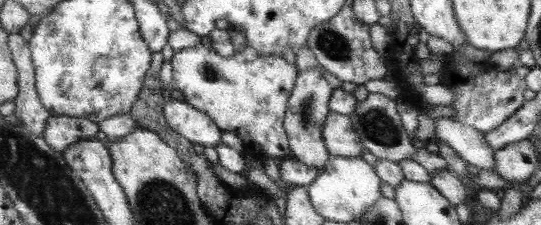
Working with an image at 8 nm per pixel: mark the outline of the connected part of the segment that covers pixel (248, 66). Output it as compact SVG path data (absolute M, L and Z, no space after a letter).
M200 44L181 49L170 61L174 87L184 95L185 101L212 117L224 132L231 132L240 138L244 147L253 156L270 157L275 160L292 157L291 140L285 130L285 117L299 78L300 71L297 66L288 63L279 55L260 55L248 45L240 52L236 52L234 57L226 58L221 57L213 48Z

